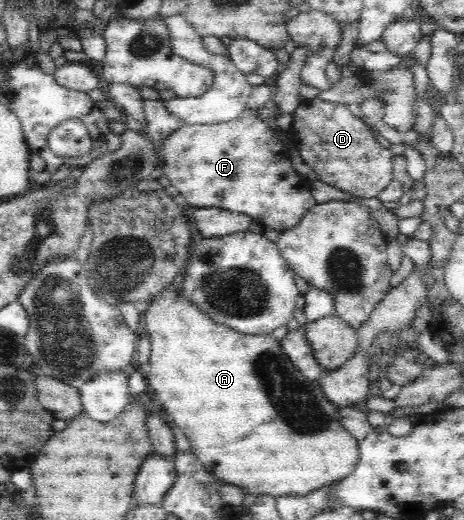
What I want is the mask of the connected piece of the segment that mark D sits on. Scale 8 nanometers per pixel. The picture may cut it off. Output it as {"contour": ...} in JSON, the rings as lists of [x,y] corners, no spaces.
{"contour":[[[320,98],[302,101],[294,112],[293,123],[288,131],[289,140],[297,147],[305,163],[315,172],[321,182],[334,186],[358,197],[376,197],[391,181],[394,181],[391,155],[373,137],[361,119],[341,103],[328,103]]]}

